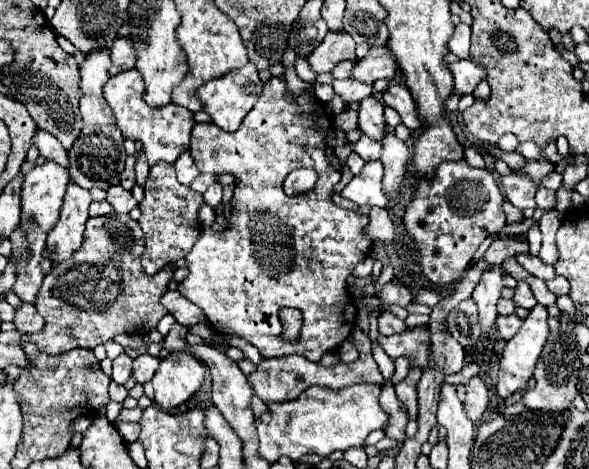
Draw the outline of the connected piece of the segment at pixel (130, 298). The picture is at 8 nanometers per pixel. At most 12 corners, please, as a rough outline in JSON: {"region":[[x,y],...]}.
{"region":[[129,214],[87,220],[43,280],[41,334],[59,356],[147,334],[175,266],[147,276]]}

